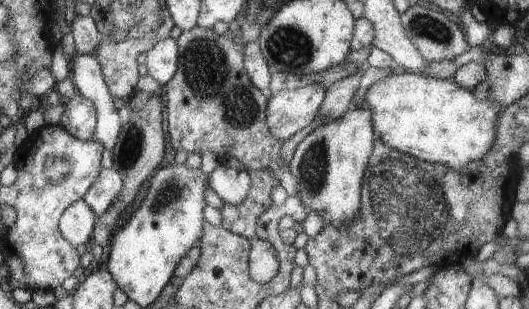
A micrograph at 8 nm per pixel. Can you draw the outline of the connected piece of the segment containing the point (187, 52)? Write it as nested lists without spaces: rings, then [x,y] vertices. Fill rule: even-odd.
[[[200,26],[193,27],[190,31],[182,32],[176,39],[179,47],[178,69],[176,75],[164,86],[166,97],[166,121],[169,122],[169,137],[171,147],[176,152],[184,149],[190,153],[206,153],[212,151],[224,159],[236,157],[247,170],[265,169],[278,178],[278,183],[286,189],[289,196],[297,195],[300,191],[300,182],[288,169],[285,170],[285,159],[282,158],[282,140],[274,139],[264,123],[268,111],[266,103],[269,103],[264,93],[252,85],[244,71],[245,51],[238,43],[226,37],[216,35],[212,29],[204,29]]]

